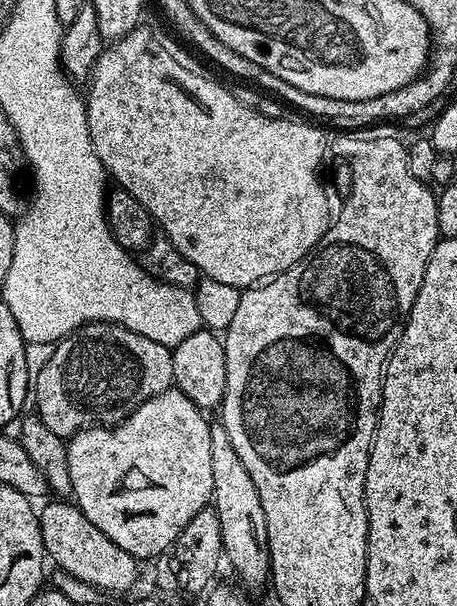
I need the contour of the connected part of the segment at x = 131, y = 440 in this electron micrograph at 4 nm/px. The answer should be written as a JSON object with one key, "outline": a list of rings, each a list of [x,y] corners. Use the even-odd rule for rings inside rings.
{"outline":[[[170,388],[161,394],[156,394],[154,398],[148,398],[143,405],[135,407],[129,417],[117,423],[116,426],[88,426],[86,430],[78,430],[68,439],[67,468],[71,472],[72,497],[75,499],[76,506],[83,512],[83,516],[87,516],[87,520],[91,520],[91,524],[95,524],[95,528],[99,528],[99,532],[103,532],[103,536],[107,536],[107,540],[119,544],[119,548],[123,548],[123,552],[127,552],[133,558],[156,560],[162,557],[172,547],[173,541],[183,532],[183,528],[187,528],[191,516],[195,516],[210,505],[213,496],[211,432],[209,431],[211,422],[210,419],[205,419],[205,414],[206,411],[196,406],[182,390]]]}

